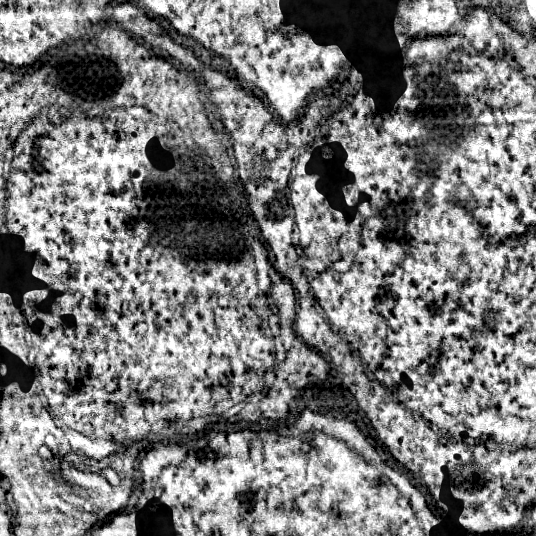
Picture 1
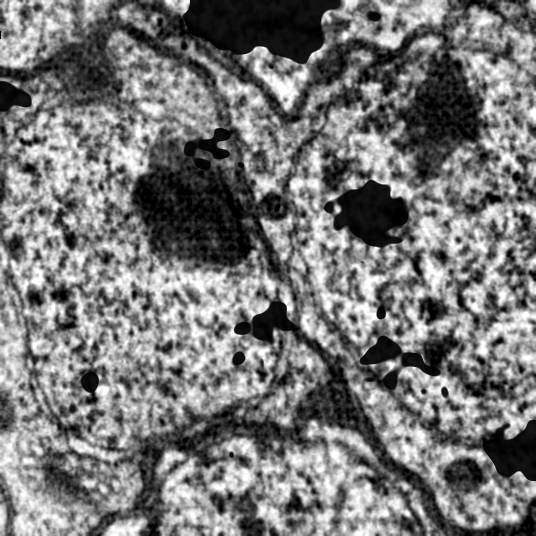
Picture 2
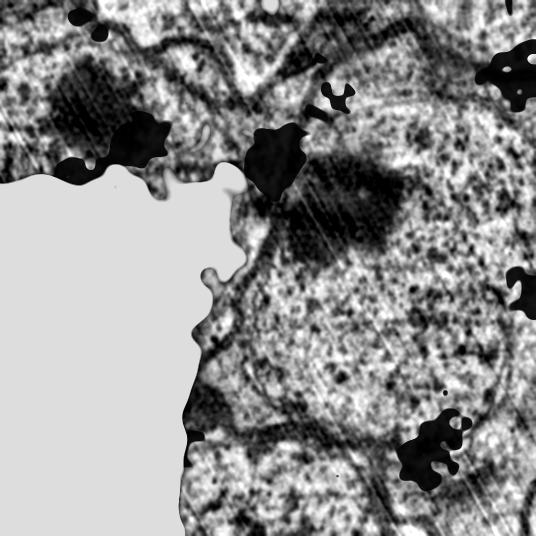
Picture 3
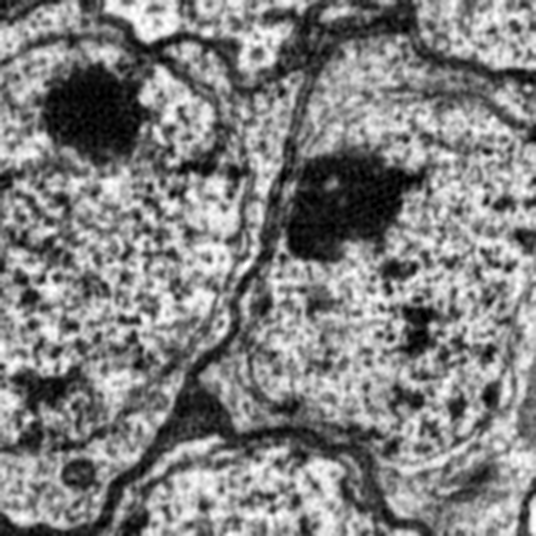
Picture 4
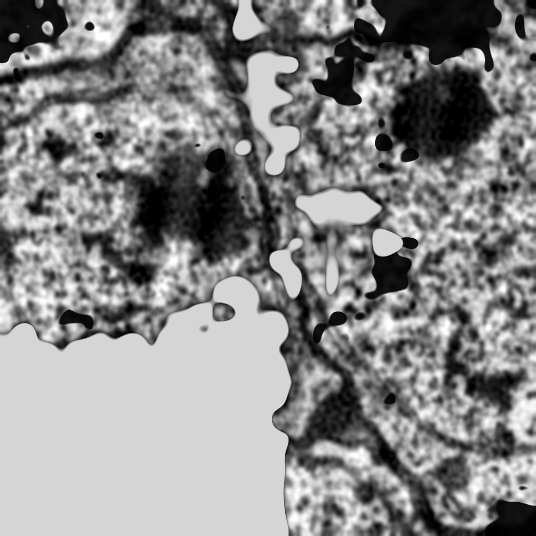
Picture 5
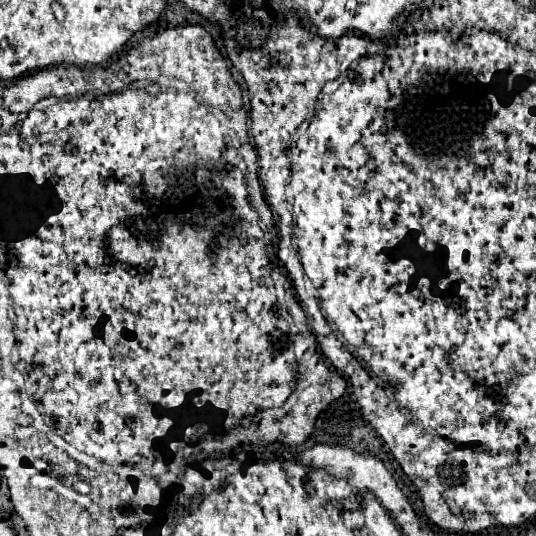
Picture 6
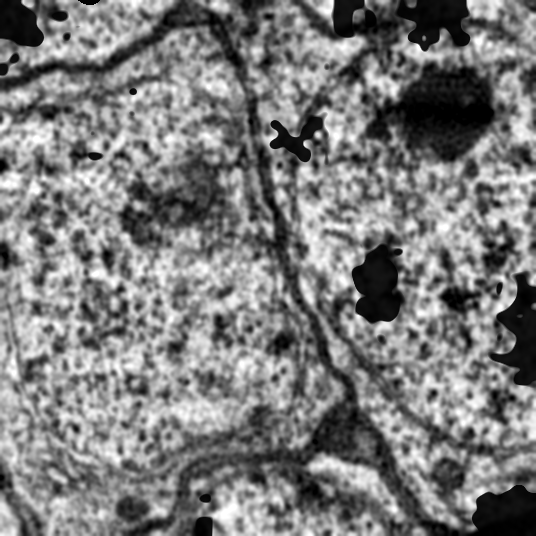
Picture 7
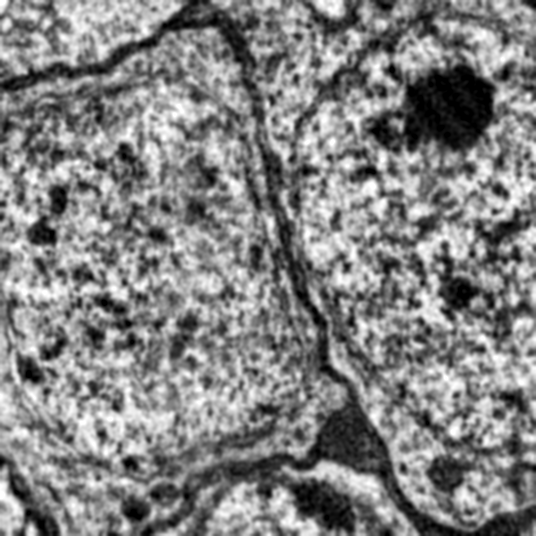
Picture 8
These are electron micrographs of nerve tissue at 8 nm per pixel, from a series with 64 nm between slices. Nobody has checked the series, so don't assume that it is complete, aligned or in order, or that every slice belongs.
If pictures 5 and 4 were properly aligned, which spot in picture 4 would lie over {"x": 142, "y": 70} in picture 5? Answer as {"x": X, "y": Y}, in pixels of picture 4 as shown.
{"x": 393, "y": 70}

